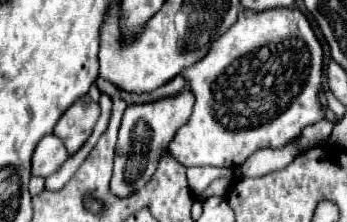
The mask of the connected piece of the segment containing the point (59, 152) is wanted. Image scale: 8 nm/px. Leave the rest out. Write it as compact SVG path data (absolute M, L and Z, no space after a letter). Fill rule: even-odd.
M47 134L35 148L33 152L33 176L49 178L53 172L59 170L59 166L69 158L65 146L61 146L59 138L53 138L53 134Z

